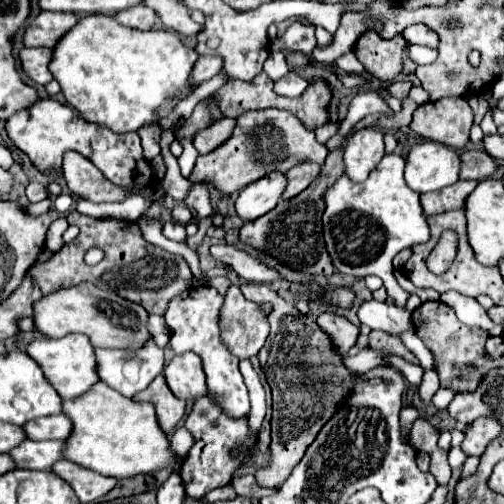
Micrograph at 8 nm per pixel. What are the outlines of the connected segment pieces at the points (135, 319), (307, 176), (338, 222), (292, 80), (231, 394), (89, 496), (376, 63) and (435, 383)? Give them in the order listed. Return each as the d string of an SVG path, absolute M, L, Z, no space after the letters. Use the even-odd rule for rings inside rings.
M89 283L61 289L35 303L35 325L41 333L55 339L69 333L85 333L95 347L103 349L141 349L151 339L147 317L149 313L141 305L119 297L113 291L101 291Z
M303 162L287 171L287 189L283 193L283 199L293 199L299 195L317 175L320 173L321 166L315 162Z
M391 153L383 157L383 161L363 183L351 183L347 177L341 177L333 187L327 189L327 207L323 213L323 237L333 267L351 277L381 277L385 289L399 307L405 307L409 293L393 277L391 261L401 249L429 241L429 225L427 217L423 215L419 193L407 187L403 169L405 159Z
M287 73L283 79L275 81L275 91L287 97L299 97L309 87L309 81L297 73Z
M199 285L199 287L191 287L183 295L173 297L163 317L171 329L173 351L175 353L185 353L185 351L197 353L203 359L209 395L217 397L223 403L223 409L231 417L243 417L243 415L249 415L249 395L243 383L243 375L239 371L239 359L233 357L219 339L219 307L221 305L223 305L223 297L217 293L217 289Z
M63 459L63 463L57 463L55 473L59 473L61 479L65 479L73 491L77 493L79 499L83 499L83 503L91 503L103 495L107 495L119 481L113 477L103 477L95 471L89 471L73 461Z
M367 33L367 35L359 37L355 43L355 49L353 49L355 57L365 65L365 69L373 77L377 77L381 81L393 81L403 69L403 55L405 55L407 43L405 43L405 39L389 39L387 47L379 49L377 47L377 45L381 45L379 41L381 41L381 37L377 37L375 33ZM365 37L369 37L369 41L367 41L369 47L361 47L361 45L365 45Z
M425 371L423 383L421 383L421 387L419 387L419 397L421 397L421 401L423 401L425 405L429 405L429 403L431 403L431 397L437 393L437 389L439 389L439 377L437 377L437 373L435 373L435 371Z

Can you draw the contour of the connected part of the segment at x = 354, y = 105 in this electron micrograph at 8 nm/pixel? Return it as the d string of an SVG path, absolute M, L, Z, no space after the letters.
M357 93L349 103L349 113L347 113L339 133L327 141L327 147L329 149L339 147L349 136L349 131L353 129L353 125L356 125L357 121L363 119L365 115L373 115L373 113L379 113L385 117L393 115L391 107L383 99L379 99L377 93Z

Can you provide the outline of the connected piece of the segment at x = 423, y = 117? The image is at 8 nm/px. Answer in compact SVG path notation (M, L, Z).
M445 97L419 105L413 113L411 131L423 139L463 149L469 143L473 111L463 97Z

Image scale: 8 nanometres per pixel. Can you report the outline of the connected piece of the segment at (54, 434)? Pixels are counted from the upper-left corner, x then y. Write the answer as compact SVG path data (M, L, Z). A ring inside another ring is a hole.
M59 413L59 415L53 415L53 417L33 419L31 423L25 423L23 429L27 431L27 437L33 439L33 441L43 441L43 439L65 441L73 431L73 423L67 415Z

